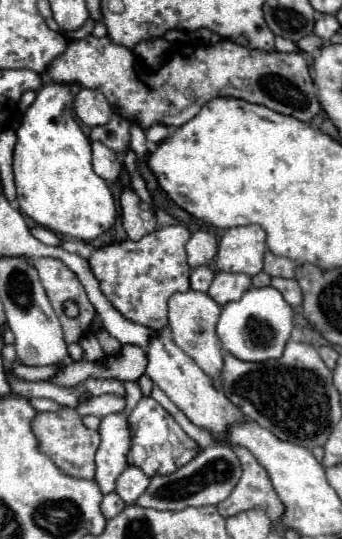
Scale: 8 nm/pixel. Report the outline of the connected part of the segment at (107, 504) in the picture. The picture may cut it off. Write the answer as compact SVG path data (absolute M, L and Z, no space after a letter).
M110 492L110 494L106 494L104 498L102 498L102 504L100 504L100 510L102 510L102 514L104 514L104 518L114 518L118 512L122 512L124 510L124 502L122 502L122 498L116 494L116 492Z

